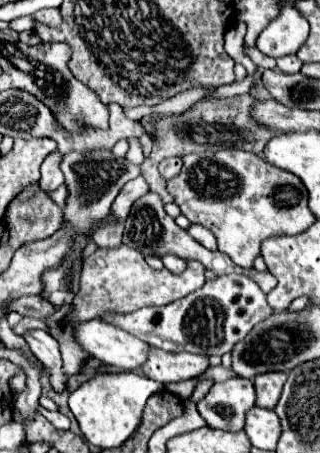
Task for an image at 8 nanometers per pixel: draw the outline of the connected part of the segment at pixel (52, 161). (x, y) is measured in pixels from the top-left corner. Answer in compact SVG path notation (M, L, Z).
M57 150L51 156L47 156L47 160L43 160L41 164L41 180L39 186L45 192L53 192L55 188L59 188L63 184L63 174L59 170L59 164L63 160L63 154Z

